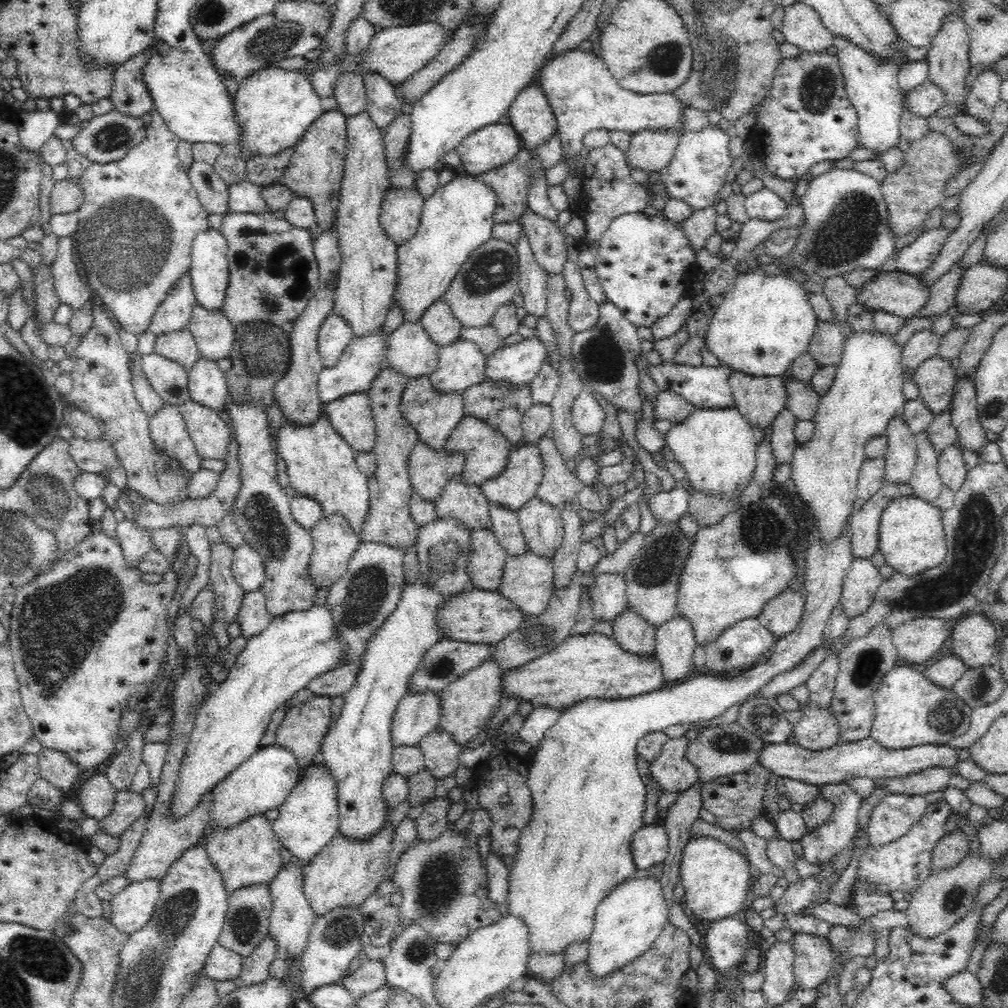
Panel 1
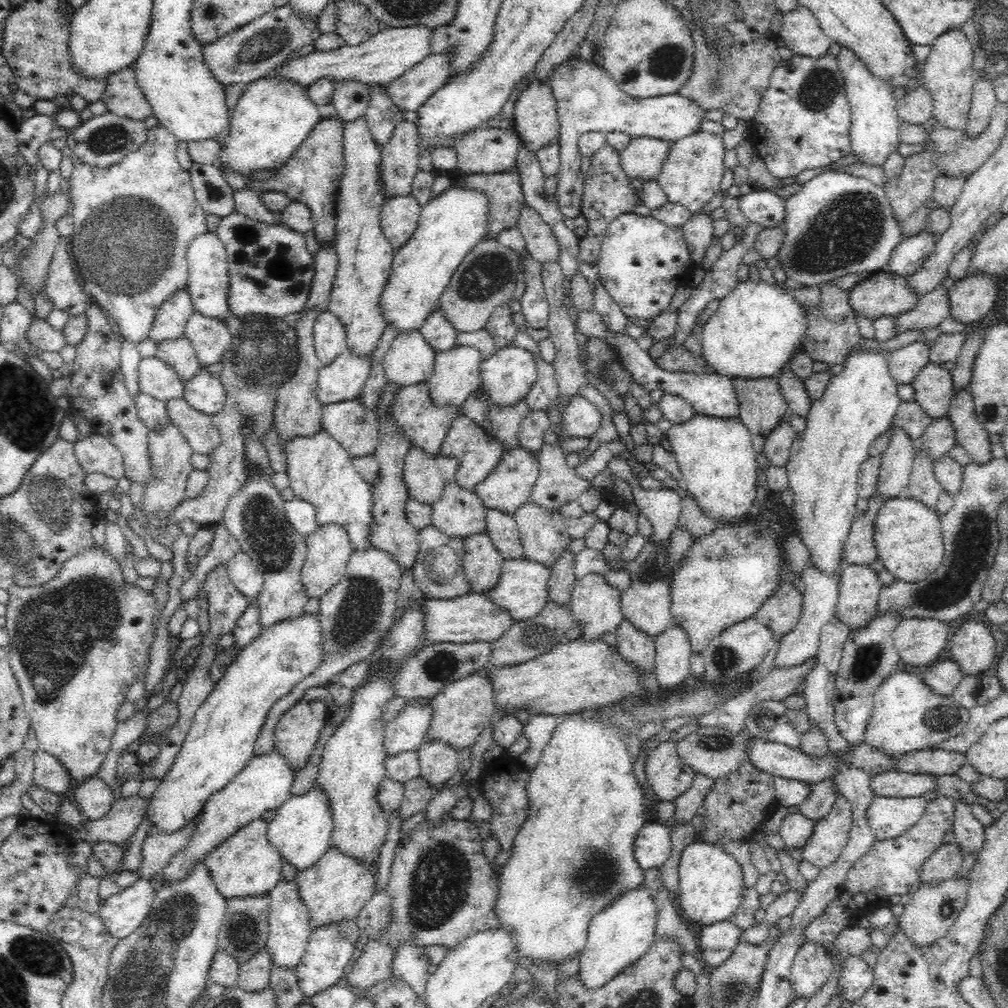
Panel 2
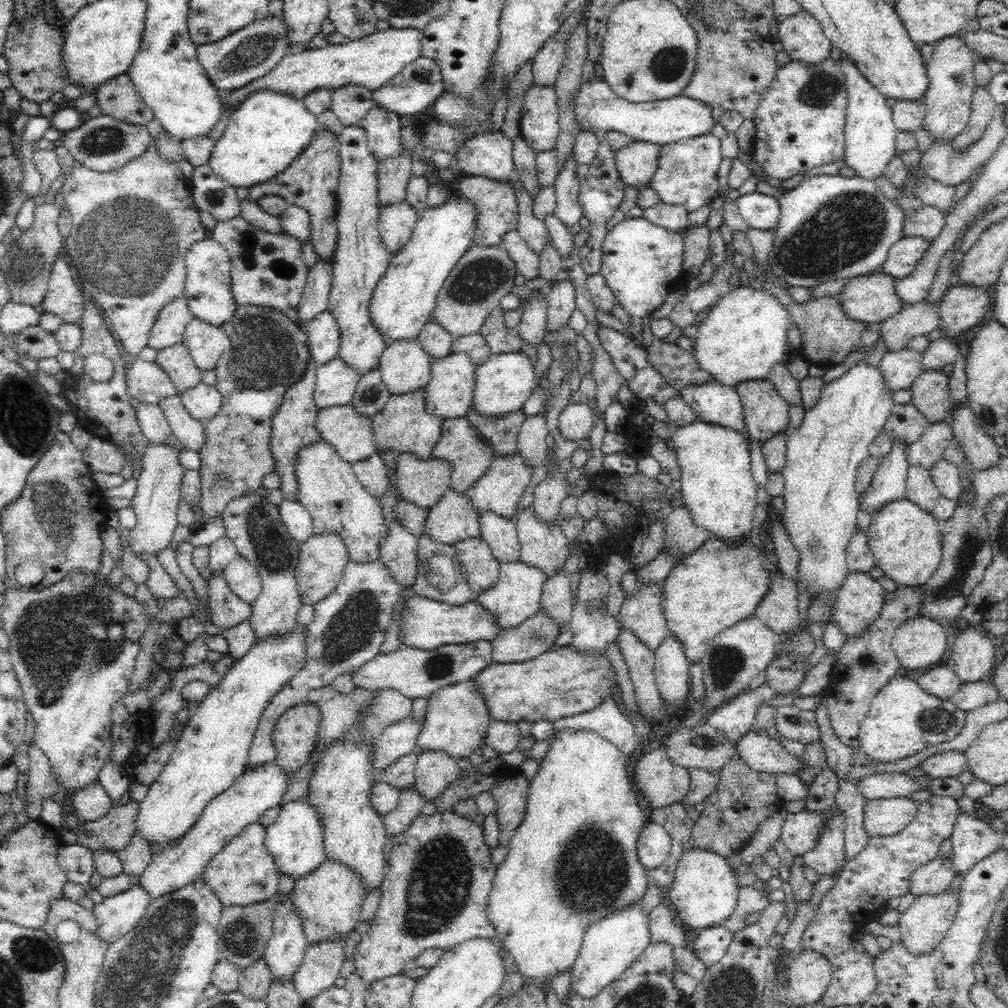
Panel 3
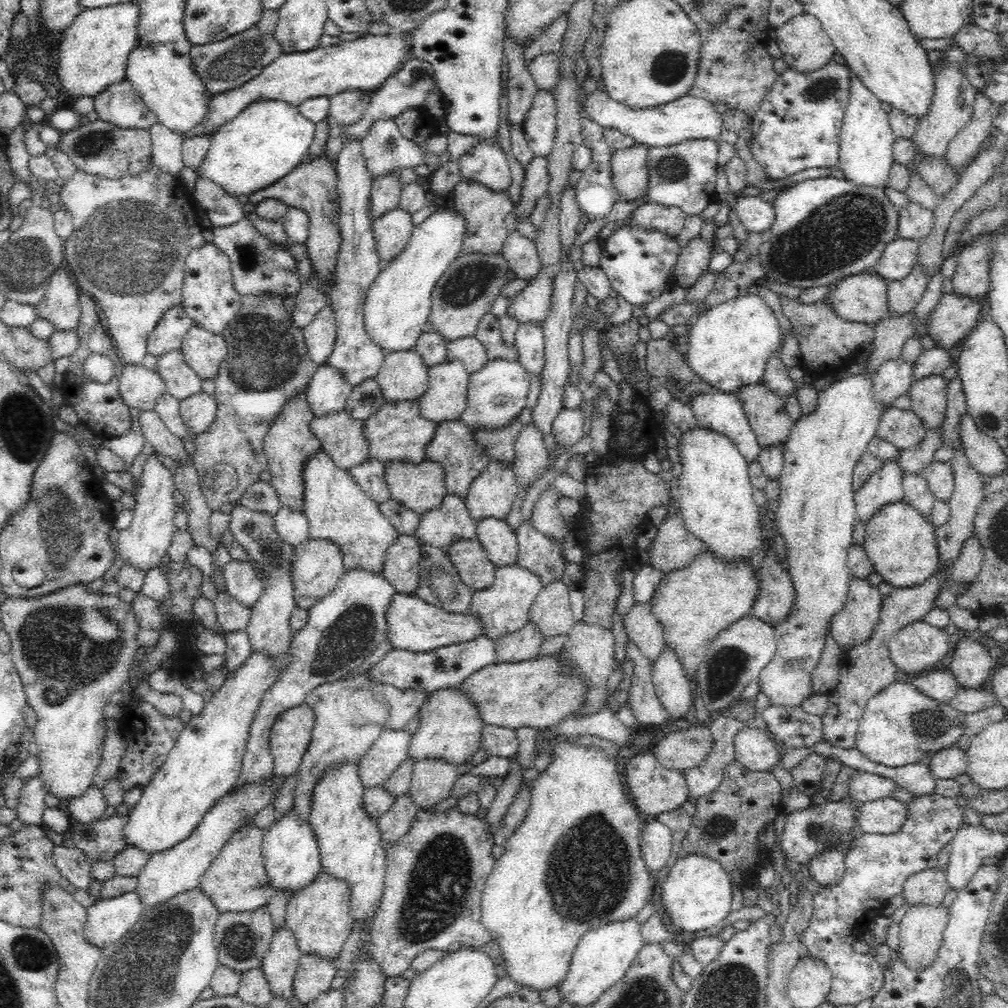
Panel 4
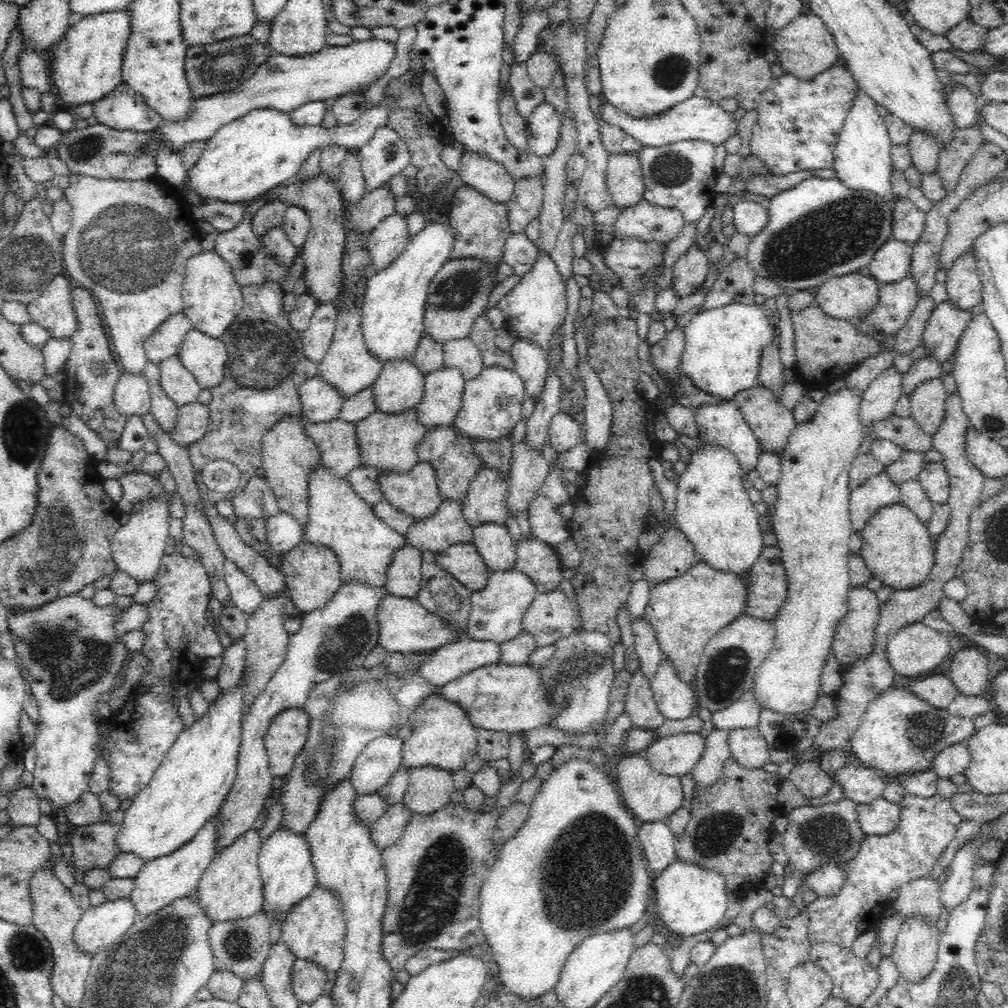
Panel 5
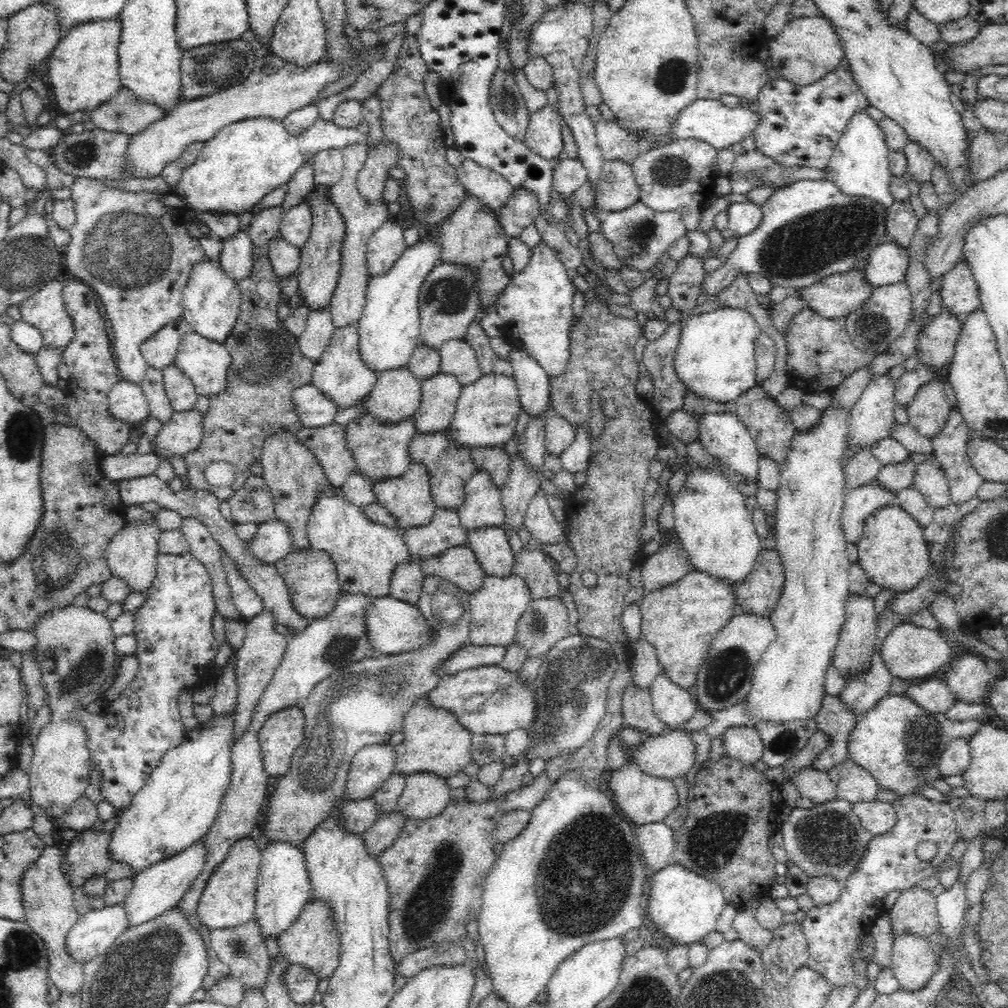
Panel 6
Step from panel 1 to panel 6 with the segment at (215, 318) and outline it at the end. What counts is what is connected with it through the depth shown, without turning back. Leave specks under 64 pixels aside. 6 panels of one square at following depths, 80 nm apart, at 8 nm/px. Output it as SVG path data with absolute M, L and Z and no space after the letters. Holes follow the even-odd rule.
M192 332L182 338L173 364L188 375L199 395L210 397L226 387L231 360L224 344Z

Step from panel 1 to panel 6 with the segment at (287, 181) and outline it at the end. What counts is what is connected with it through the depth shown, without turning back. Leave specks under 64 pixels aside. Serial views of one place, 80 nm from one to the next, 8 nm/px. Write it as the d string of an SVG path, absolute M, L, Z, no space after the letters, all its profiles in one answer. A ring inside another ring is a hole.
M314 184L302 202L309 204L312 214L312 229L309 240L300 248L301 256L298 268L300 294L312 310L329 306L332 295L338 286L342 274L342 248L345 240L346 224L336 204L330 201L329 187Z

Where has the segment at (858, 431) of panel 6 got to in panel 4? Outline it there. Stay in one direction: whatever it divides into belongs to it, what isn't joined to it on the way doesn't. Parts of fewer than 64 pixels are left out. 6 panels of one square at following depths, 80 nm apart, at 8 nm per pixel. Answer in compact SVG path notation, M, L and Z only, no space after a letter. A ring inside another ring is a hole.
M902 356L882 362L872 377L872 392L884 406L892 407L892 401L909 392L913 380L913 363Z

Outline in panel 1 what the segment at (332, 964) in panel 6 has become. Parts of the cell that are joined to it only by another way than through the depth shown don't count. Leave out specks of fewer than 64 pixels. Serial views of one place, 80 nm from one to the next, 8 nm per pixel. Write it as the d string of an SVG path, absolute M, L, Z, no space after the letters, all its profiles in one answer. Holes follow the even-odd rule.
M387 806L384 825L372 838L347 838L336 835L309 863L303 868L304 892L315 915L326 914L336 906L346 904L363 904L384 880L388 854L392 849L396 827L389 822L390 815L396 806Z

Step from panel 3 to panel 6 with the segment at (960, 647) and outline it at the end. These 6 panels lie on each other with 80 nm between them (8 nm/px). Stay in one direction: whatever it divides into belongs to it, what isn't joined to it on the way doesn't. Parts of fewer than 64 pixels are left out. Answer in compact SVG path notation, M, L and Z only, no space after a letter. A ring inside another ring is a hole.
M972 651L953 658L945 682L957 700L976 704L985 702L990 682L985 658Z

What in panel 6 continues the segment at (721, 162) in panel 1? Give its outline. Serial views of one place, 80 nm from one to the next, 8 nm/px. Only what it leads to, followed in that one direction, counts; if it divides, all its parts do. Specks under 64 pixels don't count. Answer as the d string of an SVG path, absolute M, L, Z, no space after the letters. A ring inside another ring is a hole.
M694 138L643 148L631 164L641 190L640 201L653 210L678 212L687 231L697 230L707 202L714 194L716 158L717 150L713 146Z

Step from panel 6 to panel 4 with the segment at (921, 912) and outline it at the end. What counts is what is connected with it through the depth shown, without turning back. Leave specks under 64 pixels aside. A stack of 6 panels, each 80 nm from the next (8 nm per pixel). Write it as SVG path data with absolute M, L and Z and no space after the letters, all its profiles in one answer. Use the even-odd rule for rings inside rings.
M932 866L932 868L924 868L908 877L903 884L901 896L909 902L910 907L914 904L936 906L942 902L948 889L946 868L940 869Z

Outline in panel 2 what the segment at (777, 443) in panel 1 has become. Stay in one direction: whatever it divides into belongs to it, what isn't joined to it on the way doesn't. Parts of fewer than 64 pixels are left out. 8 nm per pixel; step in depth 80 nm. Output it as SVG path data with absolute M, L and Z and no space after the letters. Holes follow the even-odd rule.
M789 414L776 424L776 428L772 432L767 434L762 452L771 465L782 466L788 462L790 449L796 435Z

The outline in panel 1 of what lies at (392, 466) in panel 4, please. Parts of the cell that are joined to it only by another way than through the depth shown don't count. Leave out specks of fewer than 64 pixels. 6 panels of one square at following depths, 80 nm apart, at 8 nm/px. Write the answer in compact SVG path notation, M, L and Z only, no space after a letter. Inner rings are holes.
M418 441L408 460L412 487L424 500L435 501L448 482L463 472L465 454L448 451L445 448L434 450L425 442Z

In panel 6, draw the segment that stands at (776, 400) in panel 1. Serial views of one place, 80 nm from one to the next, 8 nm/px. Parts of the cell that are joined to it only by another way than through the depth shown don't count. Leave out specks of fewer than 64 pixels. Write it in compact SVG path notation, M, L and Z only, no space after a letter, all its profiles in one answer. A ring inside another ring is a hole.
M758 384L740 394L733 401L733 405L737 417L746 425L752 435L758 452L781 464L785 460L786 454L790 450L790 444L792 444L792 438L796 434L796 427L793 425L789 411L784 410L775 401L775 398L768 395L766 389Z

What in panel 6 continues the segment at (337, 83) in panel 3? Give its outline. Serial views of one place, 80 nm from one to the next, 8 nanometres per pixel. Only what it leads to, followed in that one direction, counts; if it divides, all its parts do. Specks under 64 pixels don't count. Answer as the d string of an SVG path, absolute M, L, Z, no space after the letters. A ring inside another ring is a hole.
M380 41L374 46L364 46L360 50L352 48L352 56L346 62L333 62L327 56L320 58L314 64L298 66L286 62L277 54L268 52L255 60L254 70L240 84L215 92L207 97L195 97L184 100L164 118L153 122L146 130L132 135L127 150L127 170L132 177L154 178L160 176L164 164L179 158L186 150L186 146L194 142L203 142L214 138L214 135L223 126L232 122L240 122L244 118L256 116L271 116L276 120L298 110L306 104L314 102L327 84L345 80L348 84L353 78L365 71L371 64L381 61L386 54L385 43Z

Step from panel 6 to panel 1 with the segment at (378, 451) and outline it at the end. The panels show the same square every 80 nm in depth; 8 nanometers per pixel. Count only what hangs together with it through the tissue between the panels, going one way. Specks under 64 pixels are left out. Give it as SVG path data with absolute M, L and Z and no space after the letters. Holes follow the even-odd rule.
M416 376L411 378L405 386L401 400L401 409L404 418L416 429L420 442L425 442L434 450L444 448L450 433L466 416L464 410L464 397L459 392L444 394L435 389L429 376Z

